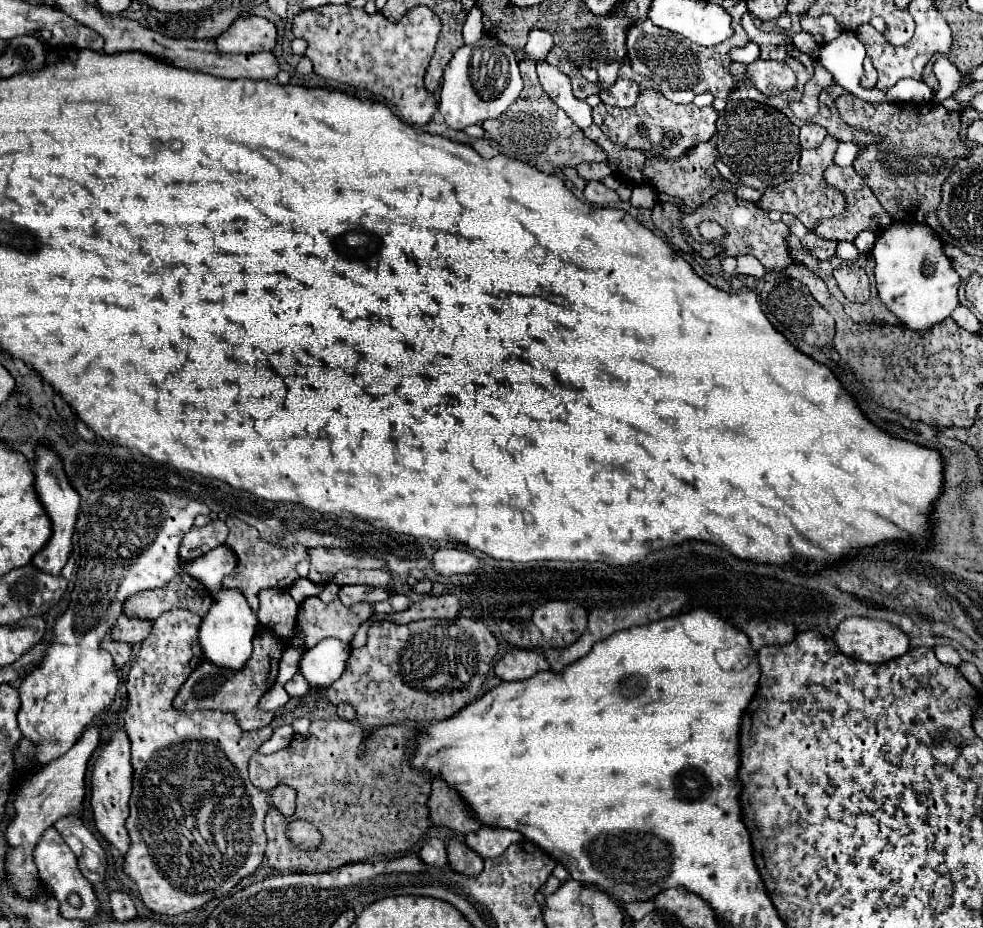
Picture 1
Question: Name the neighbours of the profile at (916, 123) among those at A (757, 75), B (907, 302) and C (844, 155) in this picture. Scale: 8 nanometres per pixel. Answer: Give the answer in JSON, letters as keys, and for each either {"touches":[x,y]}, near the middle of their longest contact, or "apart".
{"A":"apart","B":{"touches":[908,222]},"C":{"touches":[857,156]}}

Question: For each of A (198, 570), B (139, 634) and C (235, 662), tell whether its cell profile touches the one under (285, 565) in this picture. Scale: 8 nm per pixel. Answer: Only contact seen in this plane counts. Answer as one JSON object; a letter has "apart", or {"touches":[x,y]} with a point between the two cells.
{"A":{"touches":[235,564]},"B":"apart","C":{"touches":[242,594]}}

